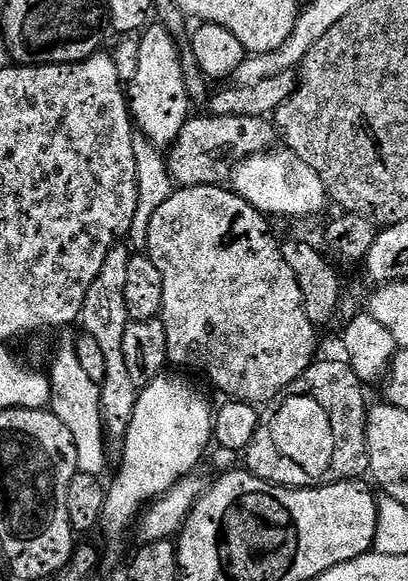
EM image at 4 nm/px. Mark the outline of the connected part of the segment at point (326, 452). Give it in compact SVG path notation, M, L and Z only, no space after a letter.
M339 359L311 363L302 378L289 388L288 394L277 404L278 412L270 423L270 432L266 435L266 431L260 429L244 452L244 467L251 475L275 483L278 487L326 487L329 483L361 480L362 474L365 476L369 472L370 450L366 444L367 388L361 377L350 368L349 362Z

